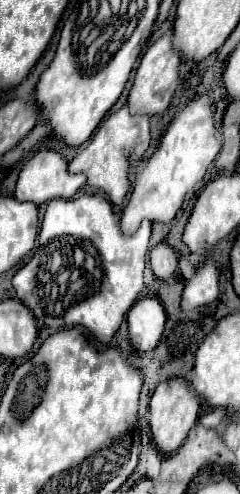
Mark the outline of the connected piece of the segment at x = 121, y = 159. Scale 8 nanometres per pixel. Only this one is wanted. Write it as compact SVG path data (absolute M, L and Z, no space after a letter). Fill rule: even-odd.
M126 104L120 110L116 110L112 116L106 116L100 122L96 132L88 140L88 144L84 148L80 148L76 158L70 162L68 170L70 172L84 172L88 178L88 186L104 190L114 204L120 204L124 194L130 188L130 180L128 180L130 168L138 158L142 158L142 154L148 150L148 144L150 144L148 116L132 114L128 104Z

